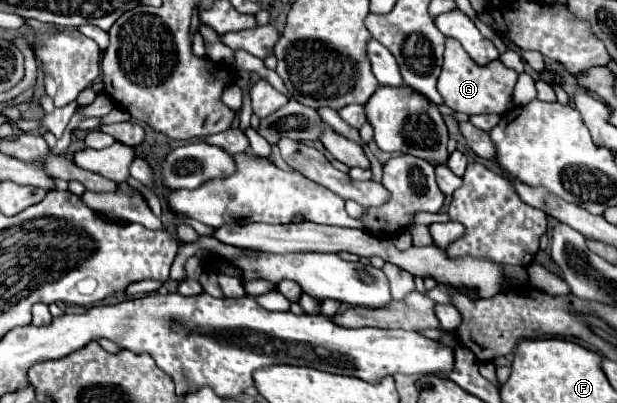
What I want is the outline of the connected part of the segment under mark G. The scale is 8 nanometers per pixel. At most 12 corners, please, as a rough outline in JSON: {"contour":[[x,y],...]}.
{"contour":[[447,38],[437,90],[463,114],[503,114],[519,74]]}

